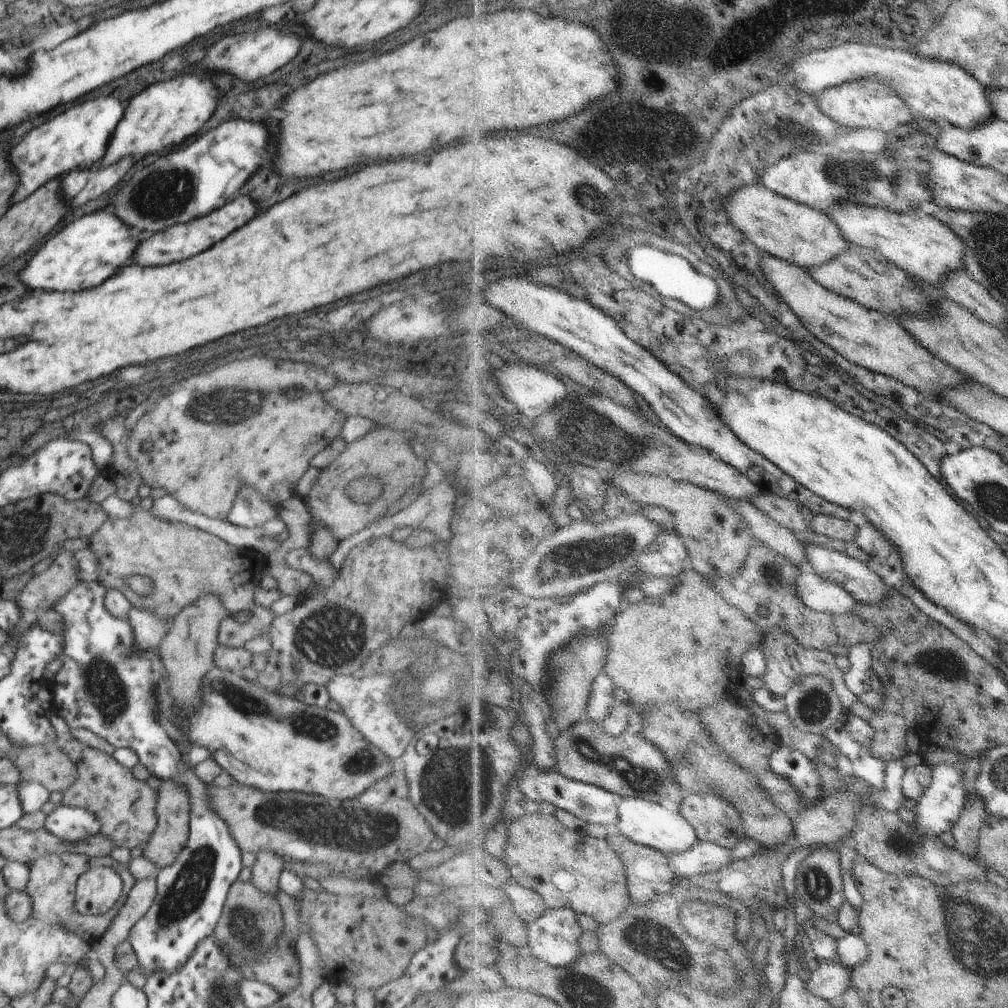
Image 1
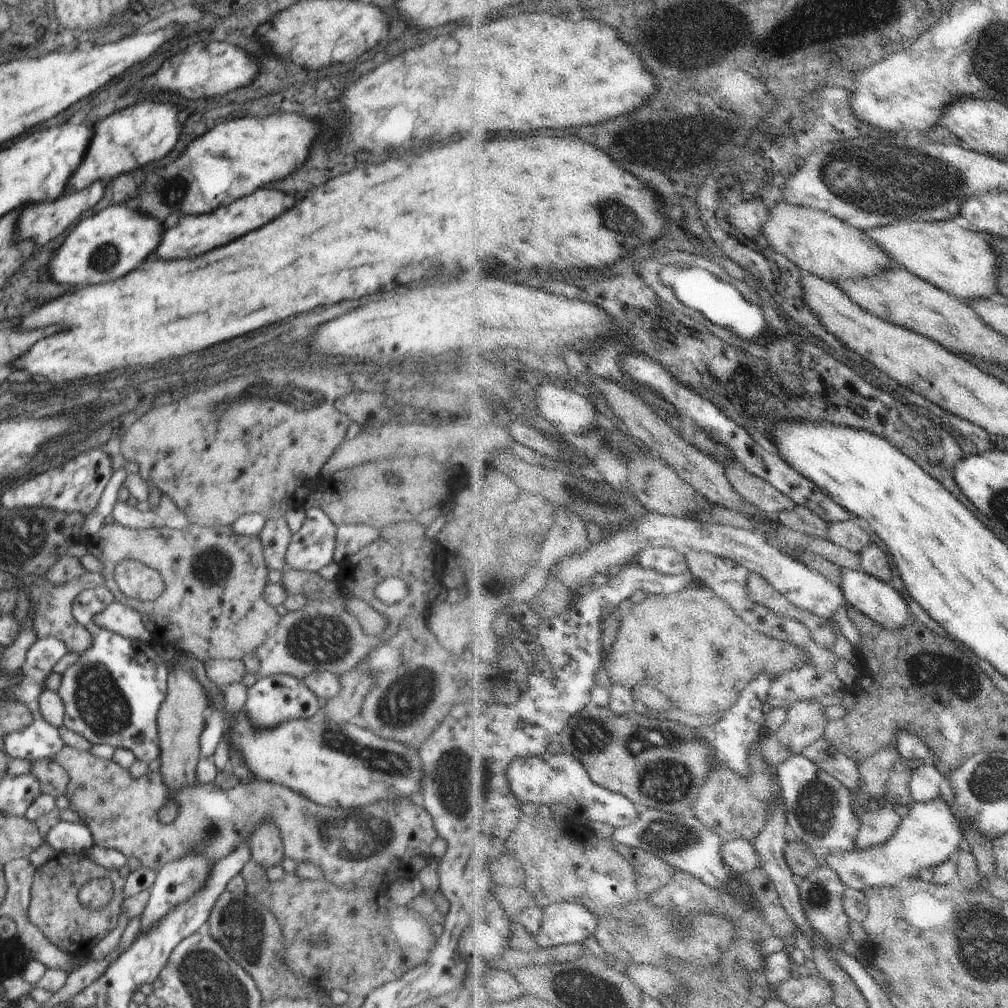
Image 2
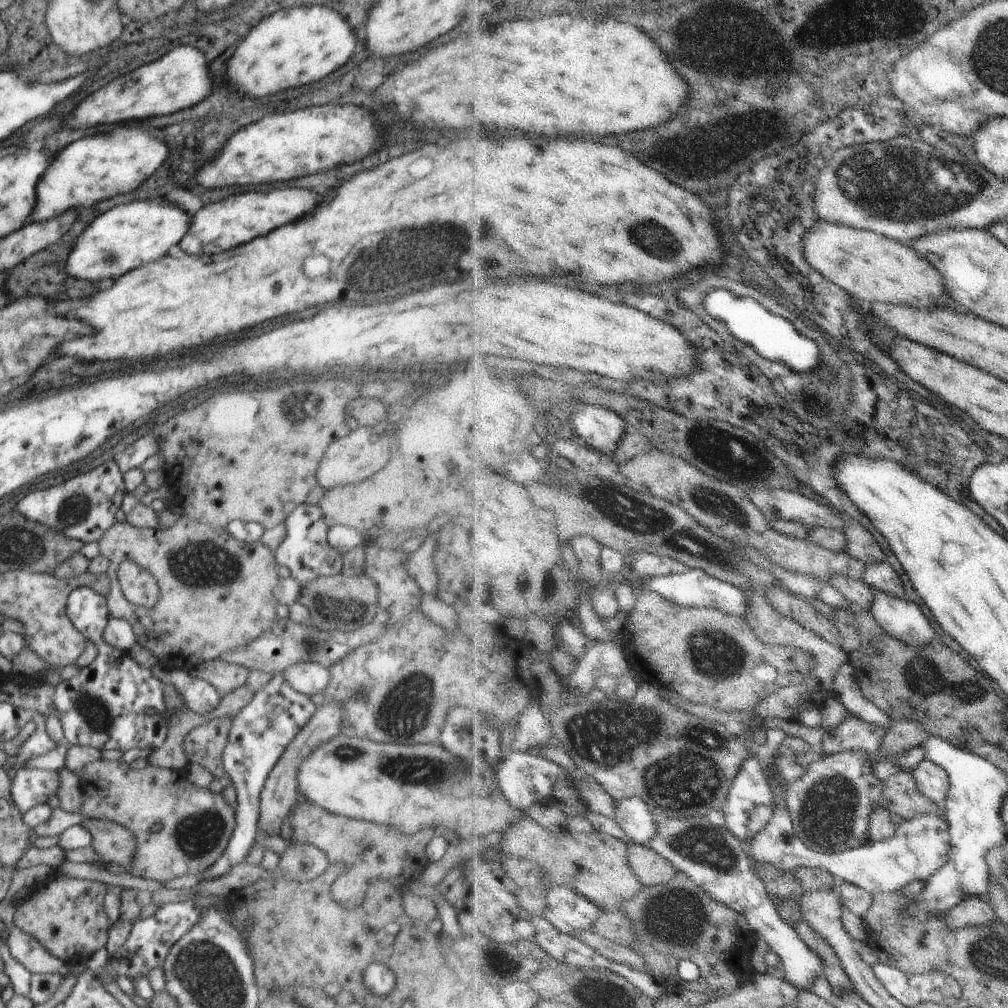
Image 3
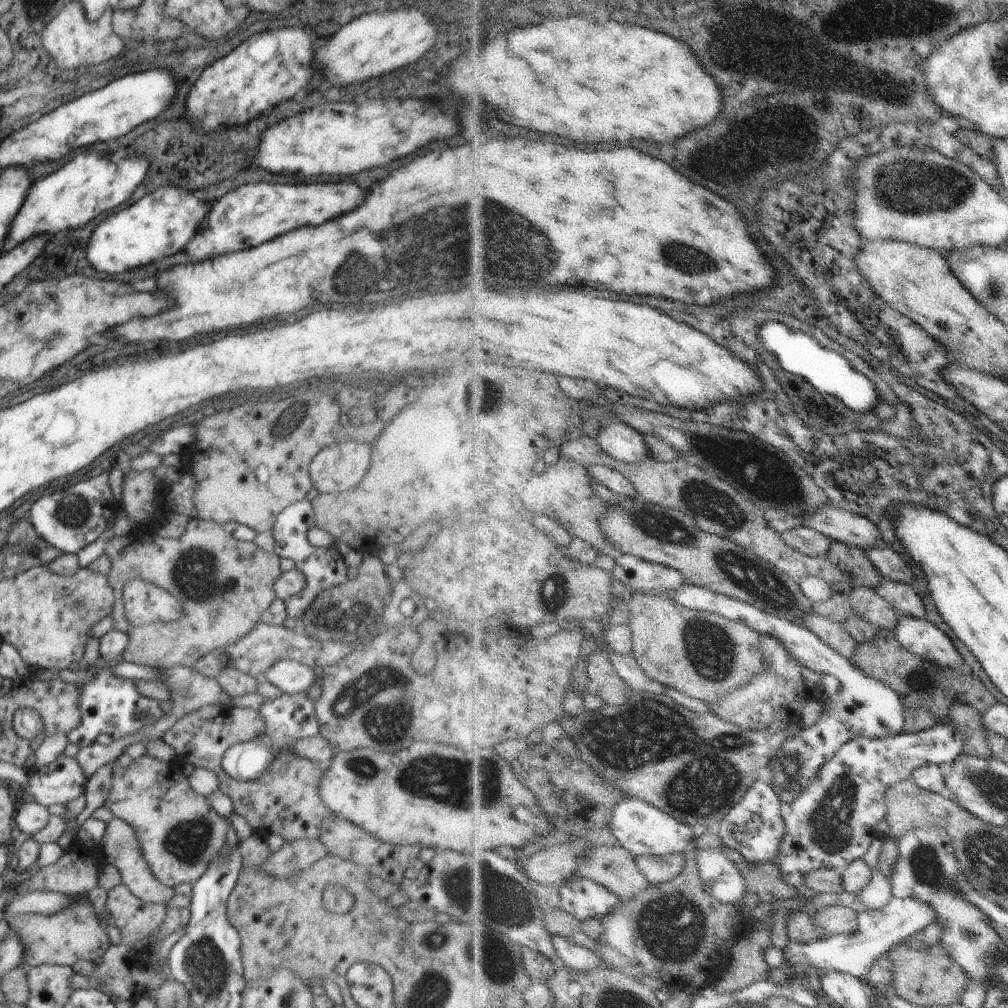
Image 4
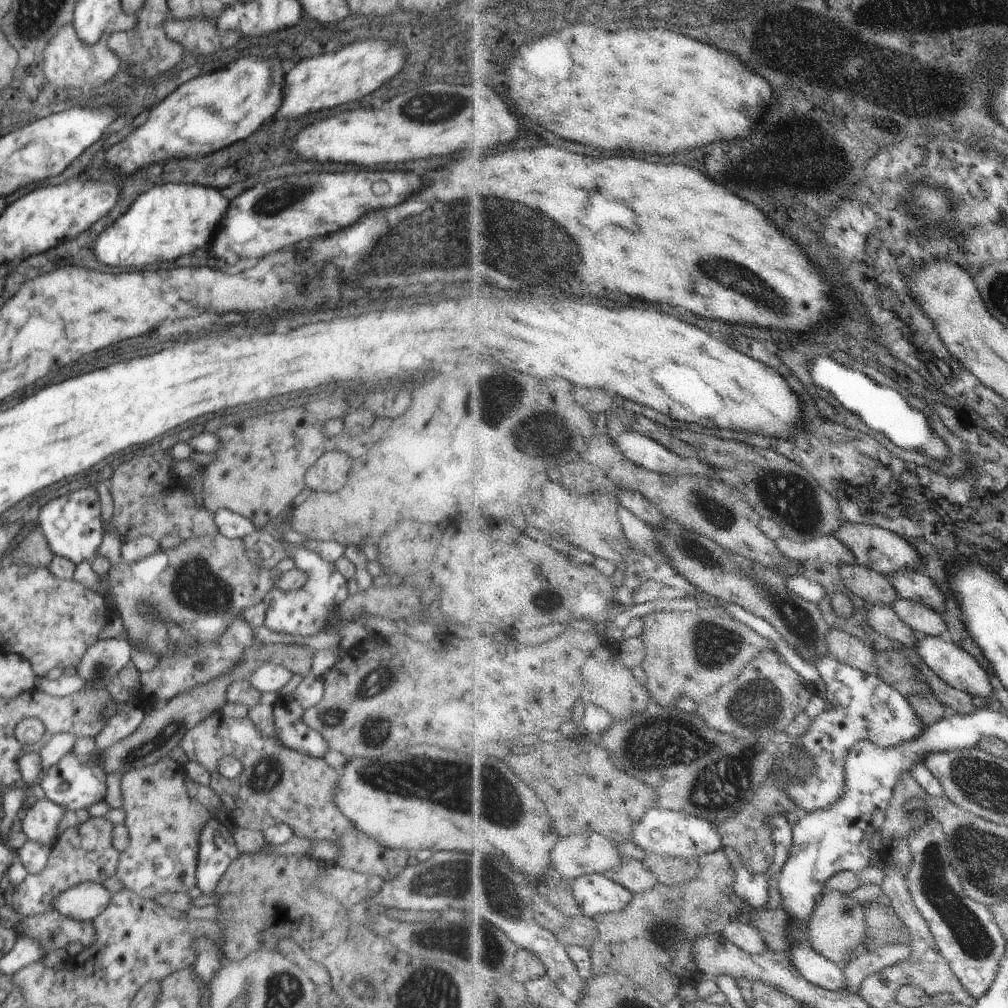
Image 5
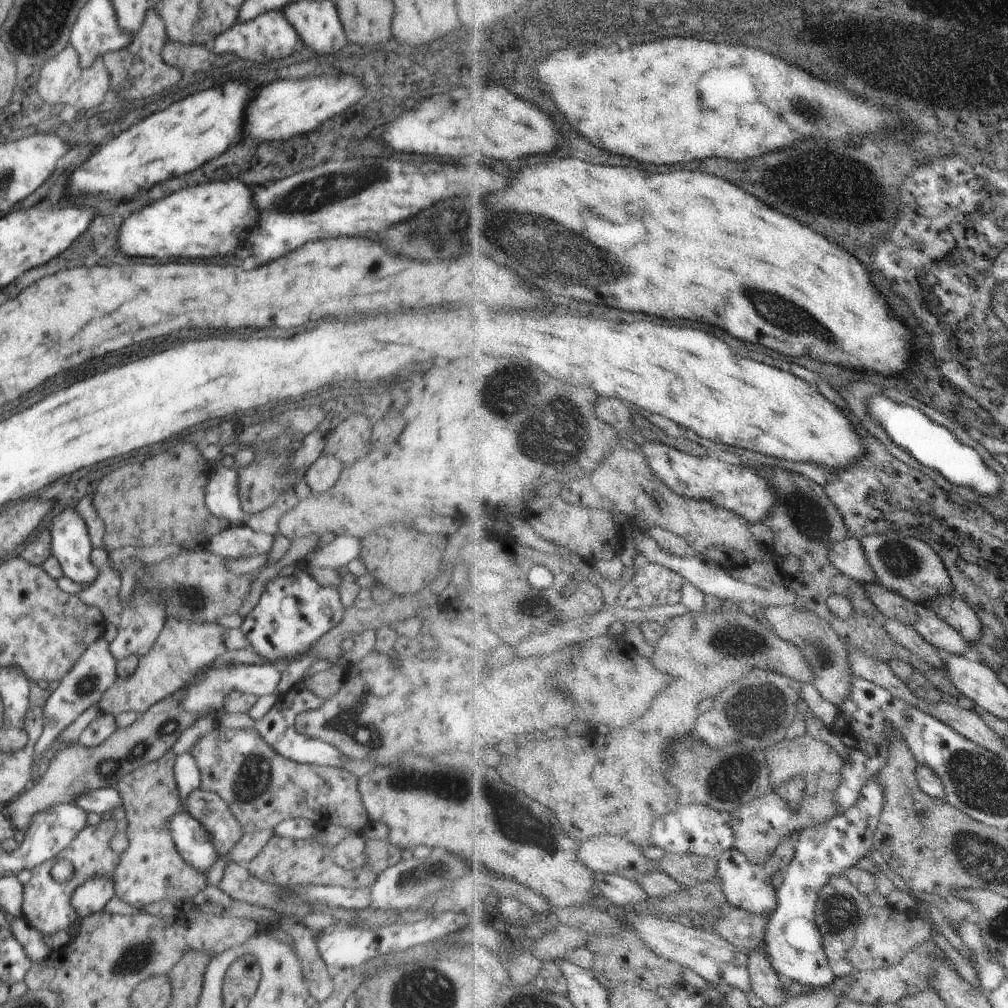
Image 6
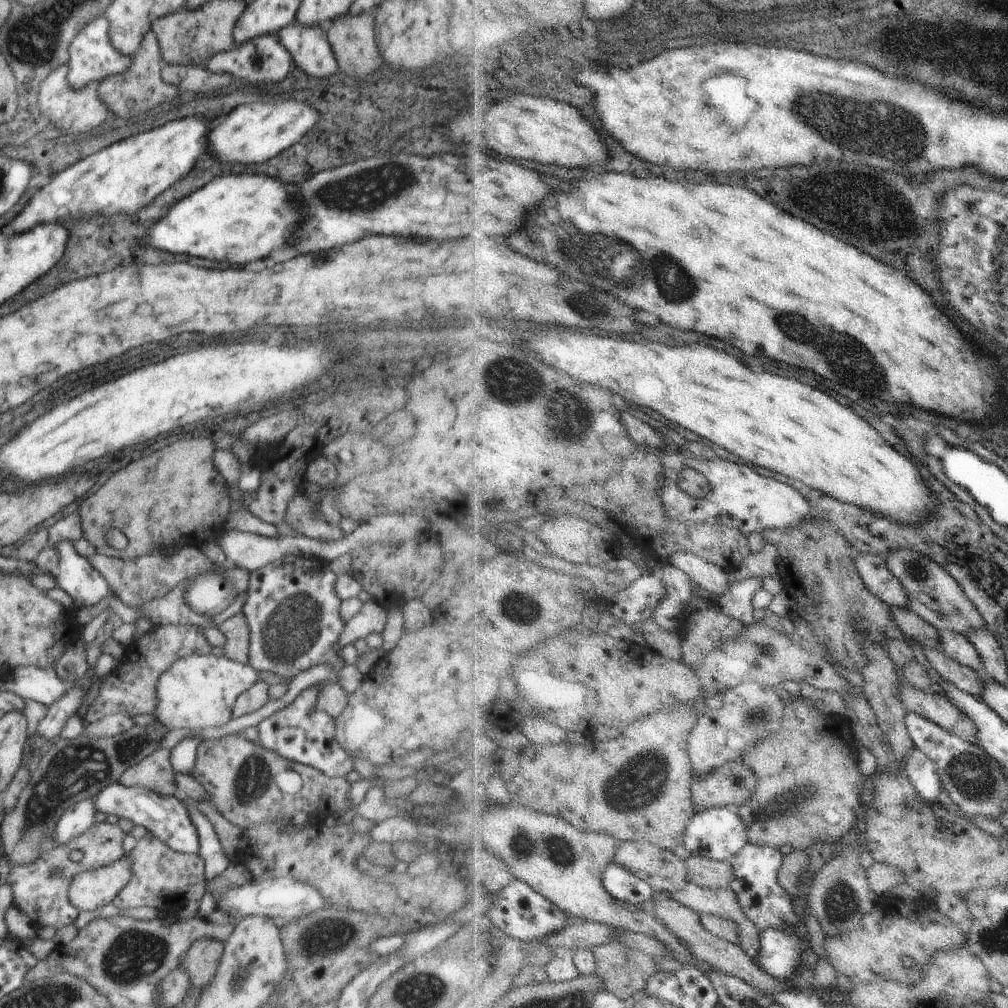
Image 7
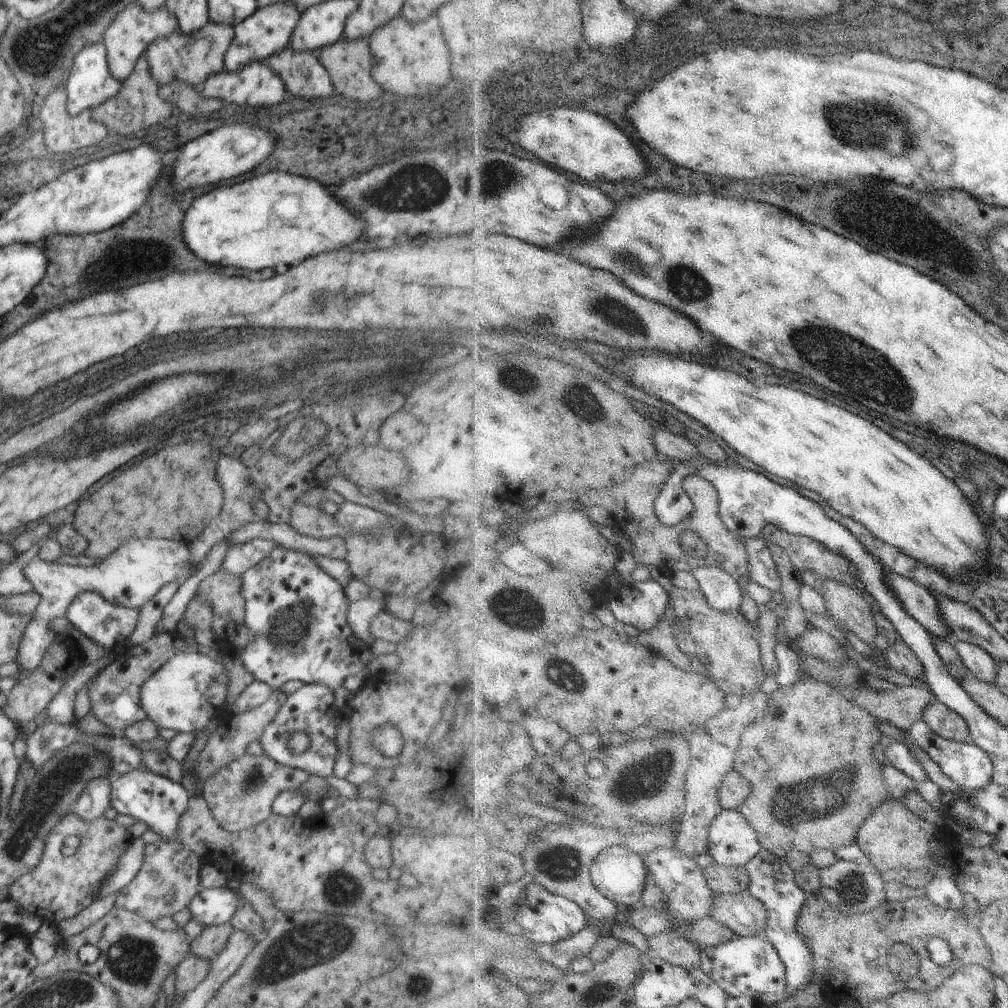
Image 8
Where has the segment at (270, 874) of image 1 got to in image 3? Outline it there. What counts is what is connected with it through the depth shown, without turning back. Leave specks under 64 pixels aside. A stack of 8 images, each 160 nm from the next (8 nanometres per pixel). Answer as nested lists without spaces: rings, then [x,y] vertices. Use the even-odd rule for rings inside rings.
[[[324,703],[317,708],[315,715],[304,725],[299,733],[292,739],[287,746],[280,760],[274,765],[270,771],[259,796],[259,830],[267,831],[270,834],[279,834],[284,824],[284,820],[288,818],[288,814],[292,812],[292,808],[296,806],[298,798],[299,784],[297,781],[298,771],[303,760],[316,749],[335,738],[336,734],[340,734],[344,713],[340,709],[339,703]]]

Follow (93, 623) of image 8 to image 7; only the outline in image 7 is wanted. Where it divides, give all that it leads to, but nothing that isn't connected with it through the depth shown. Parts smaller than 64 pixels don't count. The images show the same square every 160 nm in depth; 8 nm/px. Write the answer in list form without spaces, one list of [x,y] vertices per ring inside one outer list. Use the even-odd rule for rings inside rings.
[[[60,541],[55,545],[59,556],[59,571],[56,573],[57,586],[62,588],[75,602],[79,610],[84,606],[94,606],[108,594],[109,584],[102,575],[87,561],[87,558],[76,552],[72,541]]]

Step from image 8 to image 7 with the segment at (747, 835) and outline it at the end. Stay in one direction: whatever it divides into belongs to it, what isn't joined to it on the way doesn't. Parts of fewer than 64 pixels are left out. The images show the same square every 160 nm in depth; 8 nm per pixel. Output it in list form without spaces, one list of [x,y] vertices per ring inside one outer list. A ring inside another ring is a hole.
[[[711,807],[703,808],[702,812],[695,815],[685,837],[684,846],[693,855],[705,856],[722,862],[728,858],[737,857],[748,846],[748,842],[750,842],[748,826],[744,824],[744,820],[736,810],[729,807]]]

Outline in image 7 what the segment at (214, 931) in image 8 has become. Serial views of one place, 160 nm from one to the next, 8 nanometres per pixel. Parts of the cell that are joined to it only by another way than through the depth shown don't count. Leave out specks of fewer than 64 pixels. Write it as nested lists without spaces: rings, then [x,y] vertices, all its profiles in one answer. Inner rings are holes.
[[[212,937],[195,940],[181,962],[182,968],[190,975],[191,988],[201,989],[215,977],[224,944]]]

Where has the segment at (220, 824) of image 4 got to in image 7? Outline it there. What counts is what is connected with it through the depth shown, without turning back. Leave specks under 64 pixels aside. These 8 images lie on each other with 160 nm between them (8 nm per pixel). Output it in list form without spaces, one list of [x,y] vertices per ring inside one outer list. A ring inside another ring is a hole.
[[[157,749],[126,769],[119,782],[129,787],[146,787],[159,795],[179,794],[174,784],[171,752],[167,749]],[[148,832],[138,839],[136,848],[126,854],[132,860],[131,879],[111,902],[116,908],[138,908],[152,906],[161,915],[179,913],[190,900],[202,901],[206,886],[205,864],[199,853],[179,853]]]

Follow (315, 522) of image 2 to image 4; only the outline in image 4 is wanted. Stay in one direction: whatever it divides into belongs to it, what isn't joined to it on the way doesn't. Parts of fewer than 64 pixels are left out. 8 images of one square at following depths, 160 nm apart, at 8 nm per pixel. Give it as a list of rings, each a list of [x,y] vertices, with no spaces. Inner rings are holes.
[[[302,499],[282,510],[275,518],[275,523],[271,530],[275,540],[275,554],[280,559],[292,558],[295,562],[295,568],[300,570],[306,579],[304,590],[301,590],[298,595],[283,600],[288,619],[300,619],[302,621],[304,614],[306,614],[309,606],[316,600],[318,595],[346,582],[346,578],[342,576],[347,567],[343,556],[333,547],[315,547],[307,541],[308,530],[314,526],[311,502],[307,499]]]

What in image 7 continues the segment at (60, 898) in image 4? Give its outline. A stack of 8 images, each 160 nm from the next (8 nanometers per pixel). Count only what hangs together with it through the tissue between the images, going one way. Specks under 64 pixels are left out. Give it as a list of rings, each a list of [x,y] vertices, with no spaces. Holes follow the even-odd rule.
[[[126,854],[112,864],[78,873],[69,886],[69,901],[79,911],[109,905],[130,882],[133,860]]]

